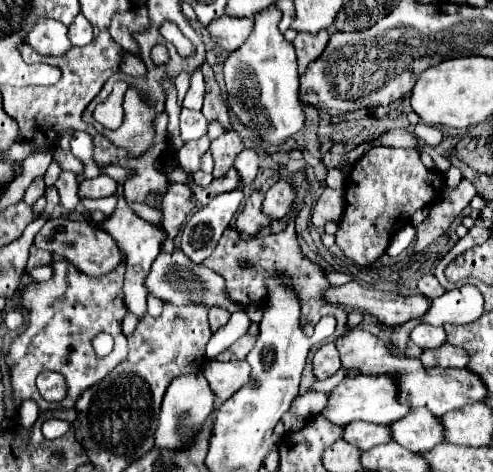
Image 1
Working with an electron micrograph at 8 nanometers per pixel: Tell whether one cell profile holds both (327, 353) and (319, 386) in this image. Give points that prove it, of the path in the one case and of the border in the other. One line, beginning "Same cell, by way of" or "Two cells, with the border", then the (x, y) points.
Two cells, with the border (318, 381), (323, 381), (325, 379), (333, 377), (333, 375), (335, 375), (342, 366)

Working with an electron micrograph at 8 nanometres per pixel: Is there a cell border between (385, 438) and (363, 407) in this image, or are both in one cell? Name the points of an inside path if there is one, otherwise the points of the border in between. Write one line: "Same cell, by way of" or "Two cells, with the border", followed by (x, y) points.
Two cells, with the border (344, 427), (347, 424), (351, 424), (351, 422), (354, 421), (368, 422), (371, 424), (378, 425), (390, 425)

